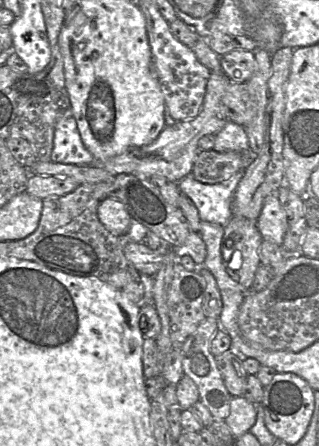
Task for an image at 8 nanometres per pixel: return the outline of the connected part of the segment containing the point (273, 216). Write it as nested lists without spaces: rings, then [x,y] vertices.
[[[269,195],[265,199],[256,225],[263,240],[282,246],[287,219],[276,195]]]

